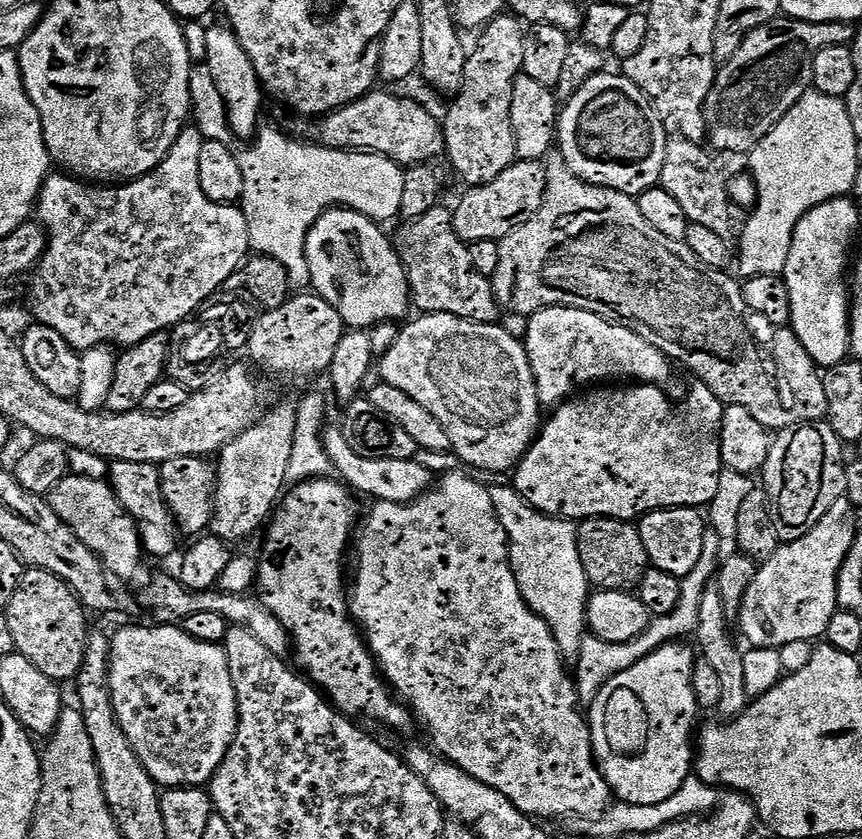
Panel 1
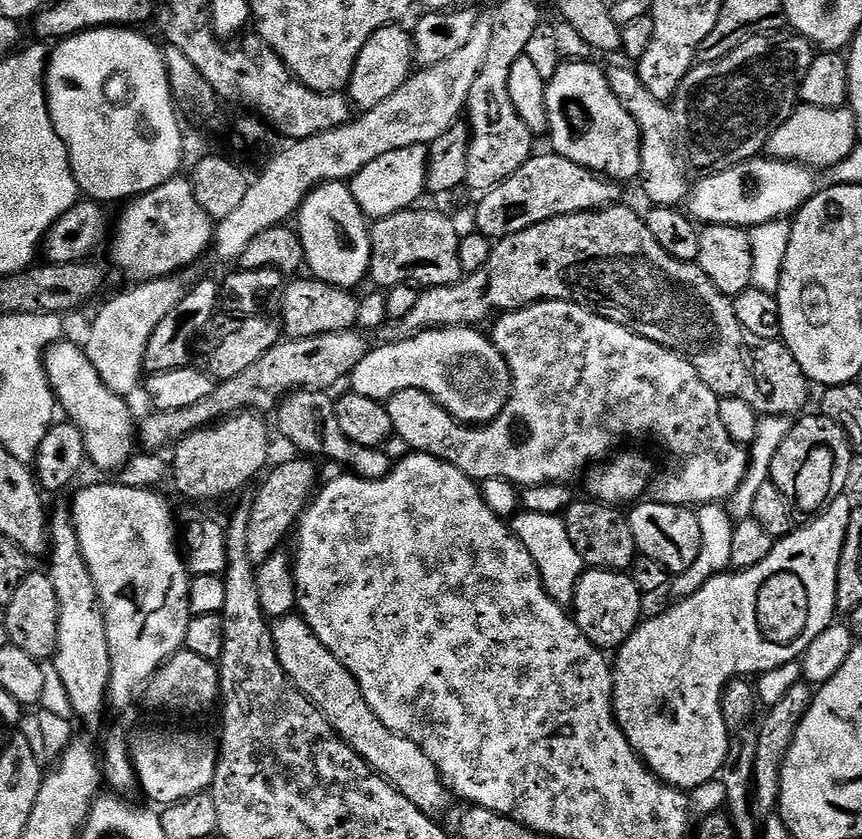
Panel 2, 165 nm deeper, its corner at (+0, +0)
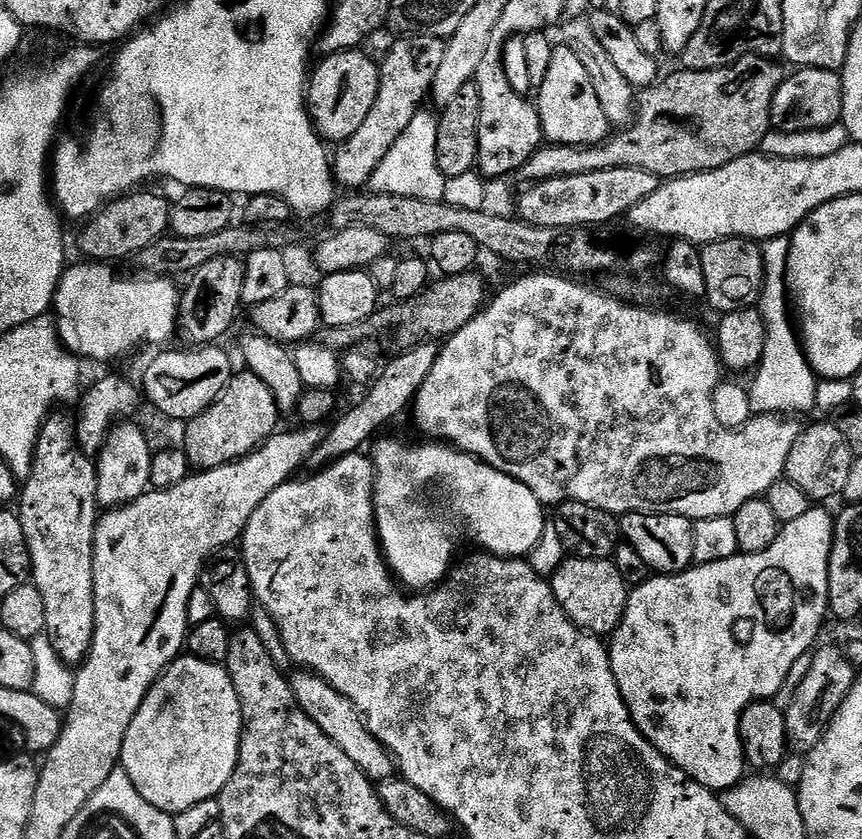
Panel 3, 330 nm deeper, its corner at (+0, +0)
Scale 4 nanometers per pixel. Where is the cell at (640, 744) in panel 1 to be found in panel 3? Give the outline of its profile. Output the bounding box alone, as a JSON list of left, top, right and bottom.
[607,506,834,794]

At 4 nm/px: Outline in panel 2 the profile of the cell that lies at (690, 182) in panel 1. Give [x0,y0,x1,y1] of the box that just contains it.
[607,67,690,208]

